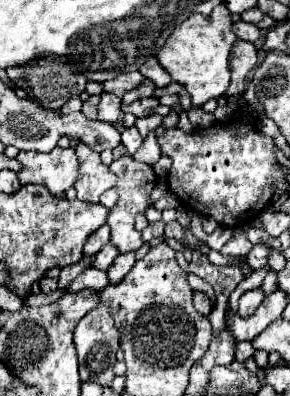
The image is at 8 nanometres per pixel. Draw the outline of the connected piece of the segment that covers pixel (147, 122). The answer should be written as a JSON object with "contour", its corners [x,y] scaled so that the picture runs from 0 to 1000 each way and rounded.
{"contour":[[[524,288],[524,293],[476,298],[476,303],[469,303],[469,323],[483,328],[490,348],[503,348],[503,338],[510,338],[517,328],[538,328],[552,313],[559,313],[559,293],[552,293],[552,288]]]}

